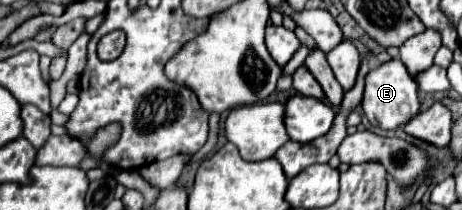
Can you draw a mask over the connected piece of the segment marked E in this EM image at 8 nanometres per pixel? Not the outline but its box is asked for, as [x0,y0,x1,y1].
[362,59,420,129]

